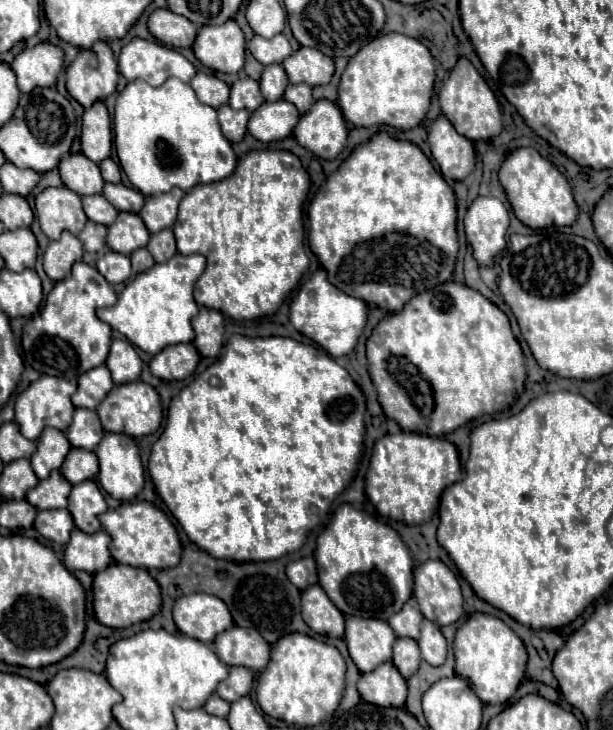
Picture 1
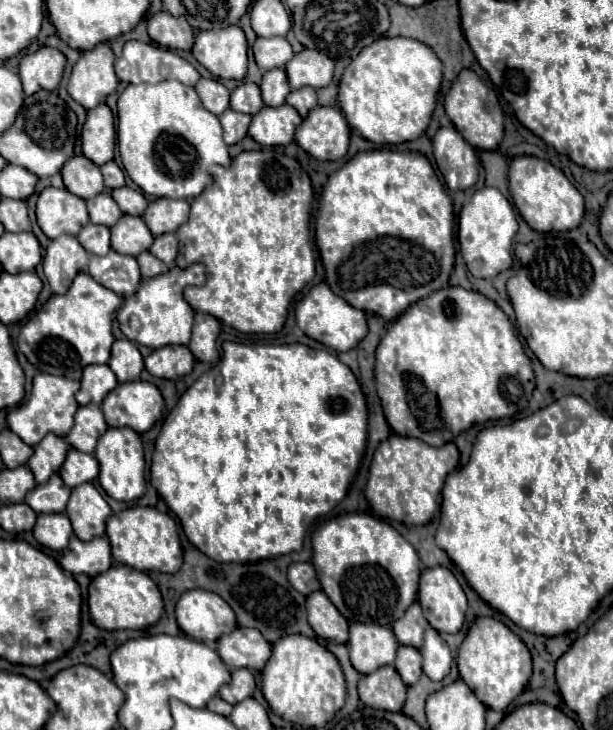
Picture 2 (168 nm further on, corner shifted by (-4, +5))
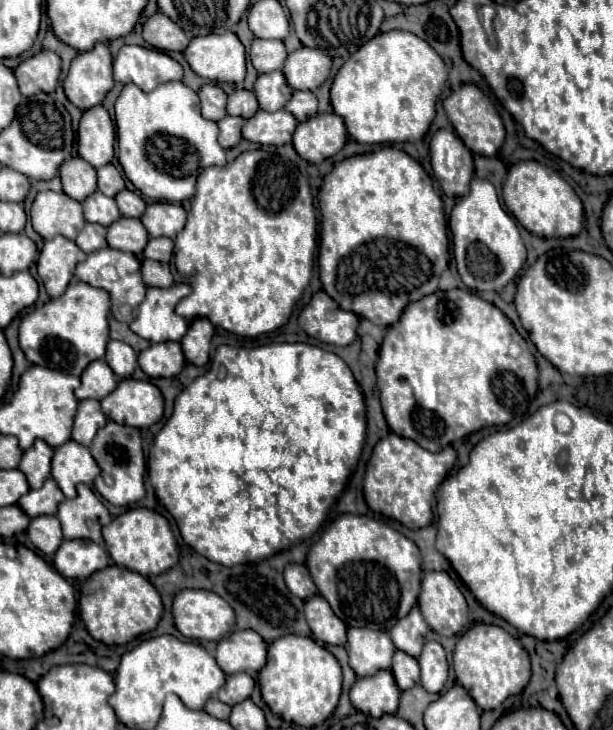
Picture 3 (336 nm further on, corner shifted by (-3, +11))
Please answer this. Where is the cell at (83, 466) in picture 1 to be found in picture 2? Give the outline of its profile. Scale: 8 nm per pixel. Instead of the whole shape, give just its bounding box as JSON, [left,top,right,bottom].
[59,449,99,487]

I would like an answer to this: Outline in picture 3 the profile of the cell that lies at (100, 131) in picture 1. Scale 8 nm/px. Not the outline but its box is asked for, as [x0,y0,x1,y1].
[78,105,116,169]

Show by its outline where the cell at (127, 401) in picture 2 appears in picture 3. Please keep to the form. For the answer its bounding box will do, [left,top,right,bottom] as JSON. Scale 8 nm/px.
[100,379,164,429]

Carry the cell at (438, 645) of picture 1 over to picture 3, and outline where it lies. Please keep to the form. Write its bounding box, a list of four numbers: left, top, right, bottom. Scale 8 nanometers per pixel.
[418,641,448,693]

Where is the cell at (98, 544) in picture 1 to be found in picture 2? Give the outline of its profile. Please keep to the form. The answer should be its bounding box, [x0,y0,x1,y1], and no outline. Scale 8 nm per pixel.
[59,535,113,577]

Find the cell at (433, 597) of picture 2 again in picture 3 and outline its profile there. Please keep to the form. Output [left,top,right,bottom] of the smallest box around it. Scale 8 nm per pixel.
[418,571,468,635]

